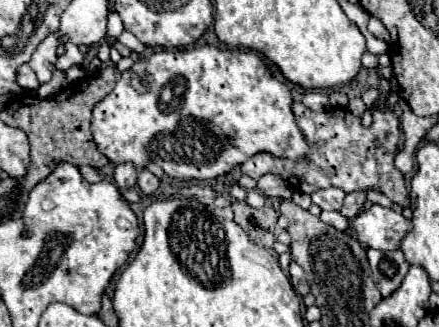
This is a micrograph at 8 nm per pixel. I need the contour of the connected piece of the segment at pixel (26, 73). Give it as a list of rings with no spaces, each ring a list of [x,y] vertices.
[[[21,65],[21,67],[17,69],[17,83],[19,83],[19,87],[29,89],[29,91],[39,89],[37,75],[35,75],[35,71],[33,71],[29,65]]]

